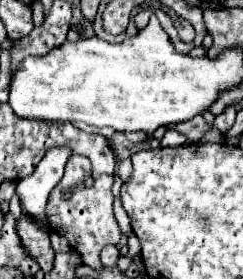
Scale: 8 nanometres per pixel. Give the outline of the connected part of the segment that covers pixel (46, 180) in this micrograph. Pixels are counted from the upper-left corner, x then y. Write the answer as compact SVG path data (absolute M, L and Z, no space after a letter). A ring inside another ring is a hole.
M53 146L45 154L45 158L37 164L35 172L29 178L23 178L17 182L17 196L21 200L23 210L37 218L45 228L47 228L47 218L45 218L45 204L49 198L49 192L53 186L61 180L63 168L67 160L71 158L71 150L65 146Z

